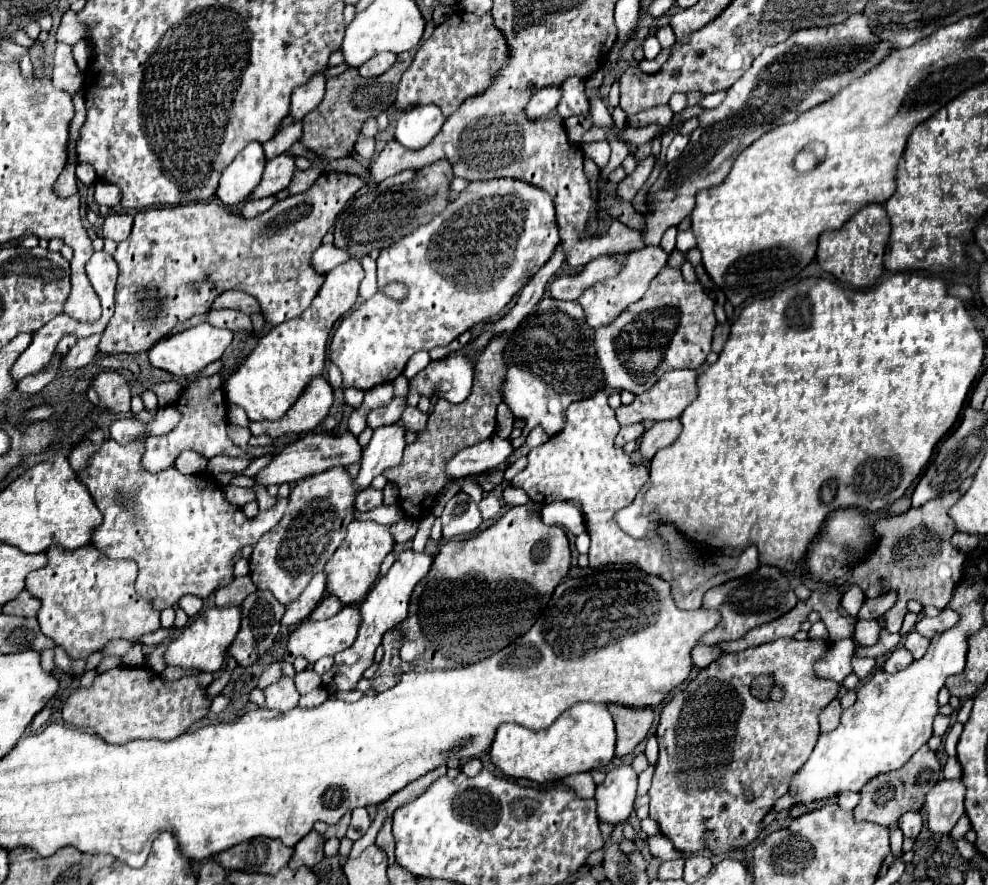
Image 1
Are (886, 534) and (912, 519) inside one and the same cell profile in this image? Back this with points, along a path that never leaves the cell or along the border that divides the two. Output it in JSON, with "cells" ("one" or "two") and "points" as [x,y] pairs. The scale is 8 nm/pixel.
{"cells":"one","points":[[900,533]]}

